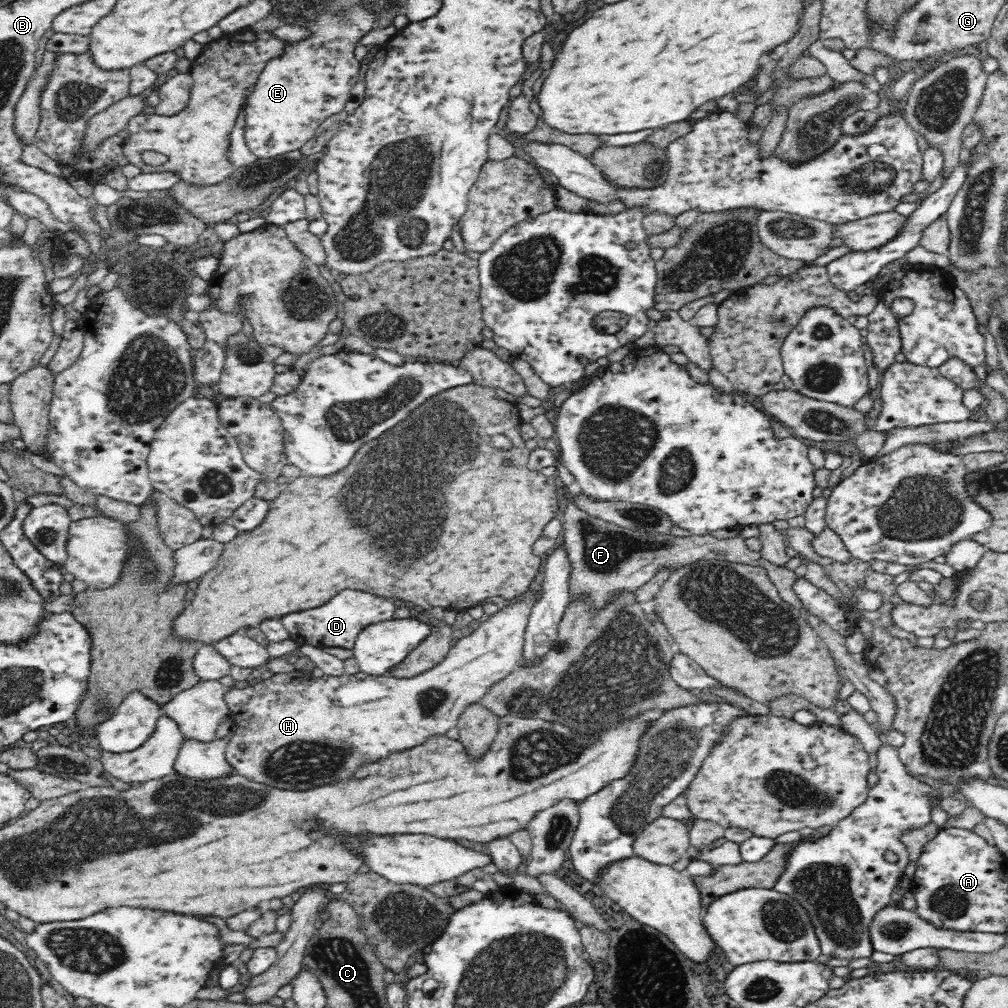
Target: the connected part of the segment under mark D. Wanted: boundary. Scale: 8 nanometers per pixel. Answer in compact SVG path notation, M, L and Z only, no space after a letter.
M344 590L344 592L340 591L322 606L288 614L280 621L290 633L291 640L299 646L310 645L321 649L325 647L352 649L360 632L366 630L370 625L392 621L394 610L396 610L394 599L358 590Z

